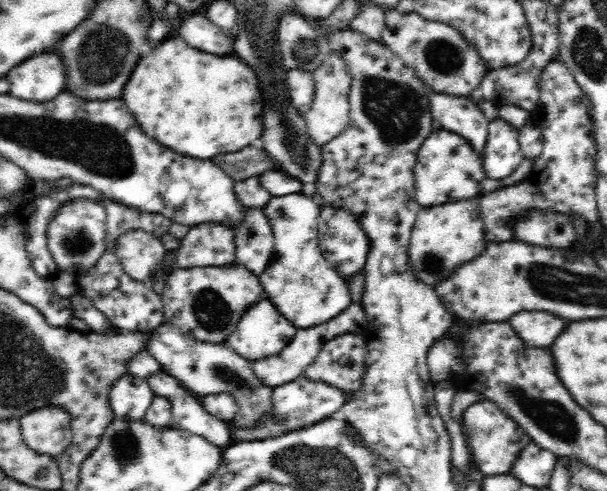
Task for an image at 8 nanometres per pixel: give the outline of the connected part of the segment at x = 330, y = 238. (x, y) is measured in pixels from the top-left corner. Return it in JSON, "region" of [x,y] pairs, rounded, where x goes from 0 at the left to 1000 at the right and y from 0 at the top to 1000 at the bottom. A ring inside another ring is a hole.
{"region":[[[532,422],[524,446],[524,503],[537,530],[552,546],[565,568],[578,572],[588,556],[600,552],[608,511],[608,489],[596,462],[573,430],[557,422]]]}

